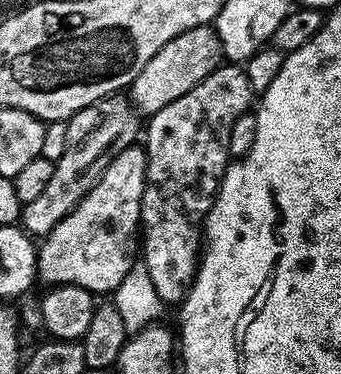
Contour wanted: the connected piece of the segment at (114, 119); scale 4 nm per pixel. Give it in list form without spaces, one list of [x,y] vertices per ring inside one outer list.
[[[126,95],[107,96],[104,100],[85,106],[67,121],[65,134],[65,154],[55,161],[53,178],[45,186],[38,198],[22,205],[21,227],[28,236],[42,238],[50,234],[53,226],[61,222],[75,208],[77,202],[83,200],[87,191],[97,183],[99,176],[107,169],[107,165],[117,153],[136,143],[135,135],[141,132],[141,120],[130,99]]]

